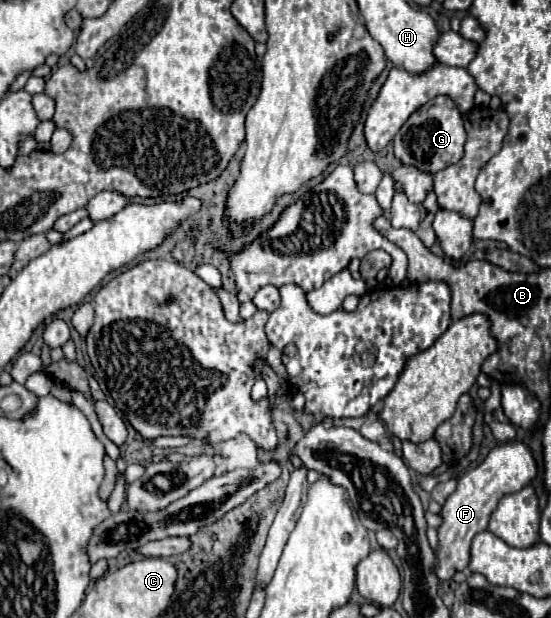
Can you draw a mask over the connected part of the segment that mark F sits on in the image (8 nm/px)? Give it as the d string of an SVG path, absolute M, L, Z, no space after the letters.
M507 443L501 447L495 447L489 451L489 455L475 467L467 469L457 479L457 489L449 495L445 505L441 507L441 525L437 529L439 533L439 545L435 549L435 565L433 573L437 579L449 581L457 571L463 571L469 565L469 549L471 539L487 529L487 521L491 511L497 507L497 501L505 495L517 493L523 489L533 477L535 477L535 461L531 457L531 451L523 443Z

